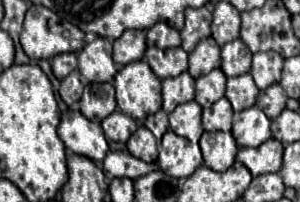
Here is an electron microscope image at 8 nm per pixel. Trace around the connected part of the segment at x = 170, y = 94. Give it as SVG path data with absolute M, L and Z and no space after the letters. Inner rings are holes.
M182 72L176 78L162 80L162 110L172 112L178 104L194 100L194 78Z

